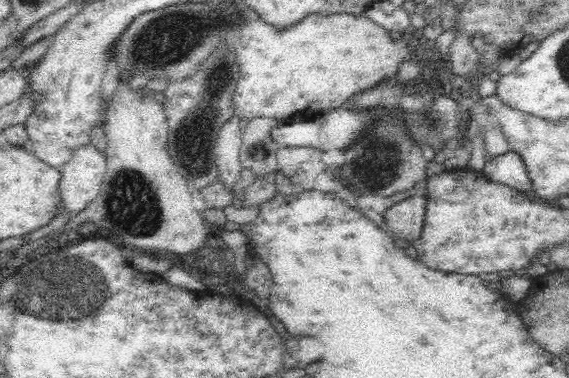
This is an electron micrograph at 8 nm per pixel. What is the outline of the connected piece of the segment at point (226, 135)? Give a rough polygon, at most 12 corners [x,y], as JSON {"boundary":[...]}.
{"boundary":[[238,116],[216,137],[218,180],[234,187],[243,170]]}

